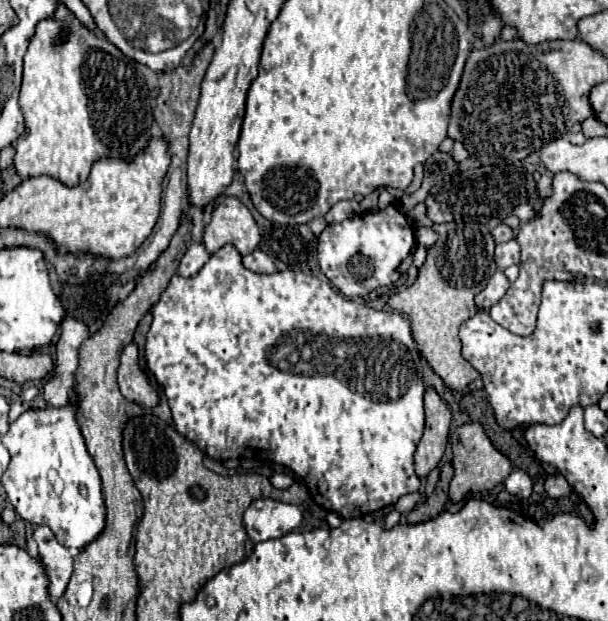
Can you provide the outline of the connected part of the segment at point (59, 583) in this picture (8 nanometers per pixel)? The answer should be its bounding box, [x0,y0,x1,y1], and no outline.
[33,526,73,602]

